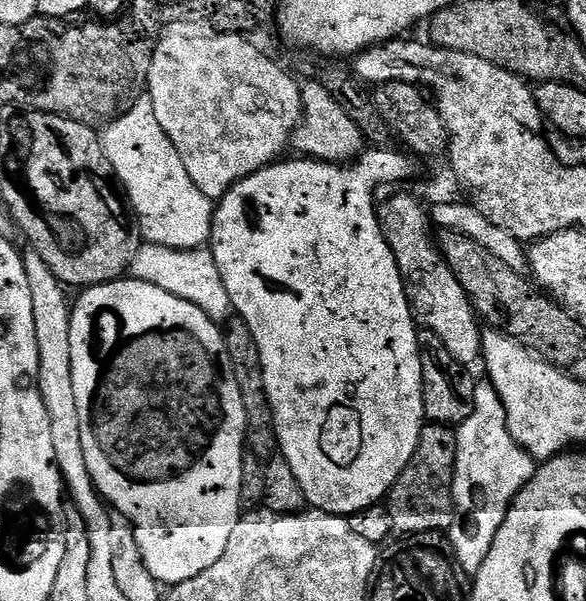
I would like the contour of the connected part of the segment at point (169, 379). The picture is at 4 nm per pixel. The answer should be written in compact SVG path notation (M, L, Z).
M122 277L114 283L104 283L98 287L86 287L78 295L81 296L77 303L75 299L69 312L71 385L75 387L75 406L79 409L79 437L83 440L87 473L91 473L91 481L98 495L120 518L129 521L139 545L139 553L143 557L143 565L147 565L151 577L155 577L162 585L191 581L191 577L199 577L199 573L211 569L211 565L215 565L215 561L223 557L227 541L231 541L231 533L243 514L241 486L243 461L247 454L249 418L243 409L243 393L239 393L239 385L233 381L233 366L222 328L207 313L203 313L199 305L191 305L191 301L183 301L183 297L175 297L175 293L159 289L159 285L151 285L132 277Z

